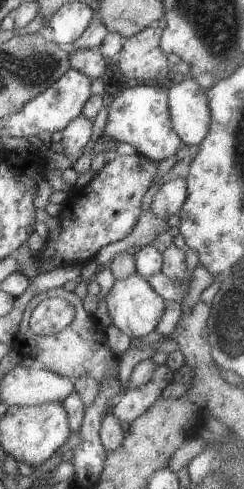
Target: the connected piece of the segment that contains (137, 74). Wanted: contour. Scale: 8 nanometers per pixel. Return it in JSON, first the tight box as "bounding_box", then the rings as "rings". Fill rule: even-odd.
{"bounding_box":[114,25,169,81],"rings":[[[149,25],[126,38],[114,57],[119,73],[127,79],[149,81],[169,73],[166,53],[159,47],[162,29]]]}

